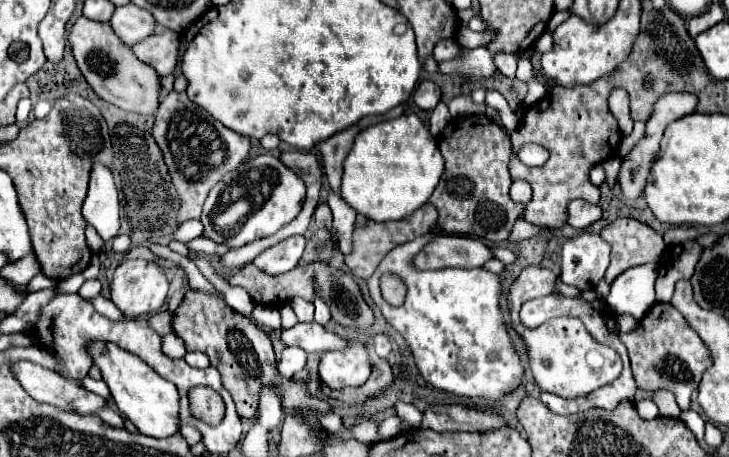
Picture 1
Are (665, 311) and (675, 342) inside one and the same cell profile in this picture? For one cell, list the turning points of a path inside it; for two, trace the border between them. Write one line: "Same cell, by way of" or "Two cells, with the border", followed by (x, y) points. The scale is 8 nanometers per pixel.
Same cell, by way of (679, 324)

